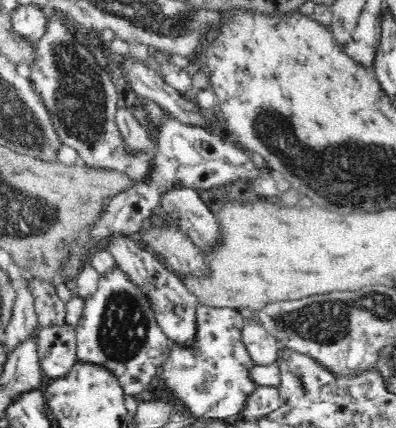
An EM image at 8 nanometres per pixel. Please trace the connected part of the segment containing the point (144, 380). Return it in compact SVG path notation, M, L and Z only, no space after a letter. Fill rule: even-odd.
M118 264L116 268L110 270L110 273L106 272L106 274L100 275L97 291L90 298L84 300L84 314L76 325L79 360L97 361L98 364L112 368L128 396L136 396L136 394L150 390L154 378L160 376L160 372L164 370L165 364L169 362L173 352L173 340L166 336L166 333L161 329L148 291L145 292L142 284L133 280L133 277Z

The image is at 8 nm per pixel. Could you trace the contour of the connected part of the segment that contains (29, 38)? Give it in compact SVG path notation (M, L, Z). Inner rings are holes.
M19 5L9 16L12 31L29 46L34 46L46 31L43 12L35 5Z

